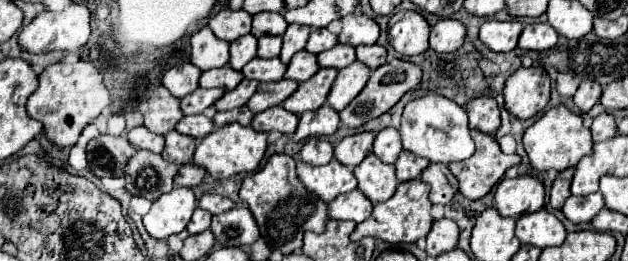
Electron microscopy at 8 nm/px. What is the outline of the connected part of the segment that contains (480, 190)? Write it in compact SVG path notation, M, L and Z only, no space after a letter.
M472 129L470 135L476 143L476 153L466 161L450 163L448 169L458 179L464 197L482 199L510 167L520 165L520 157L502 153L496 139L478 129Z

